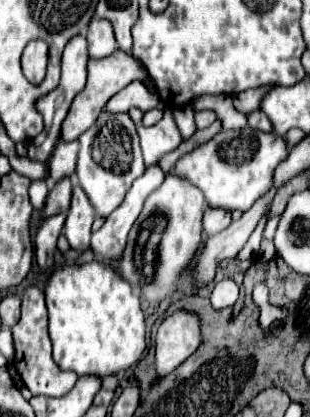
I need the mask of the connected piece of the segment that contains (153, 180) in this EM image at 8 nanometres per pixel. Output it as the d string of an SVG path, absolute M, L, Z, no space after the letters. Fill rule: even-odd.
M157 165L147 167L145 173L129 189L123 205L105 219L103 227L97 233L93 233L91 247L99 257L113 257L115 261L123 255L127 233L135 223L145 197L151 193L151 189L157 189L157 185L161 185L161 179L165 179L165 173Z

